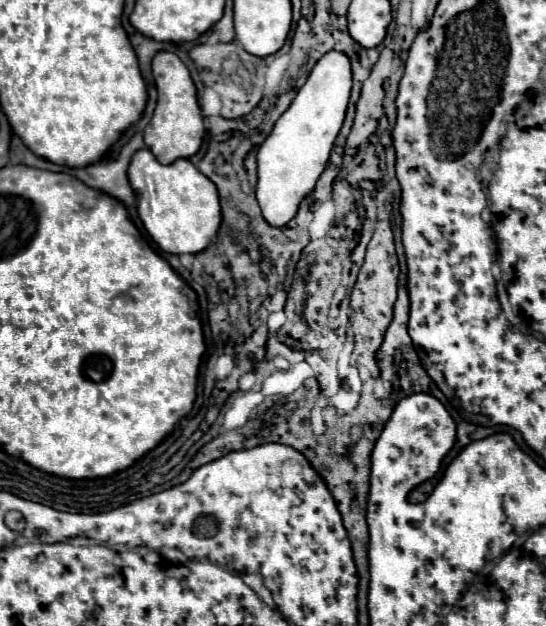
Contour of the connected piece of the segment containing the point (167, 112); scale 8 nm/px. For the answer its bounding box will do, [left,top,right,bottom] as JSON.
[145,51,205,165]

